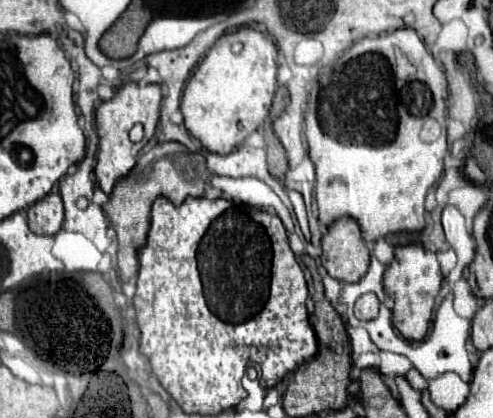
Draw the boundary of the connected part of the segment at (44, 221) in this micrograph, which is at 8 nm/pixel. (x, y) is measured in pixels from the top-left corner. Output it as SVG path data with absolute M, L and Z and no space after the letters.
M56 193L46 195L28 207L28 225L36 235L54 235L62 229L64 207L62 199Z

